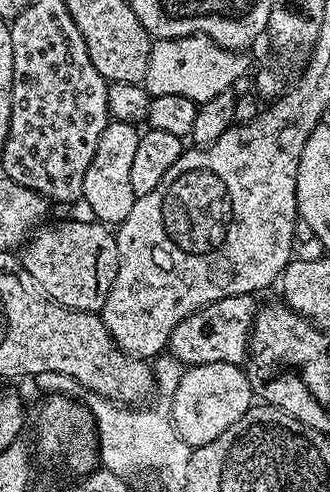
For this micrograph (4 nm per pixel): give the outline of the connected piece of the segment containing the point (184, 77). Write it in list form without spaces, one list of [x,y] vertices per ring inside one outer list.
[[[196,34],[186,38],[159,38],[149,47],[147,72],[143,85],[148,94],[154,98],[164,94],[187,96],[187,100],[202,104],[210,102],[219,92],[238,85],[237,81],[245,74],[249,62],[244,53],[225,50],[207,36]]]

